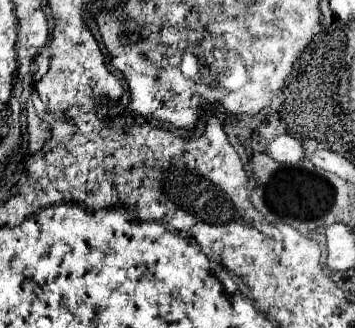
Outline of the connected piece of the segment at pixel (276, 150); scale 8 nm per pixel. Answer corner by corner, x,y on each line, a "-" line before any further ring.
280,135
268,143
268,155
280,163
296,165
304,157
304,147
290,135

